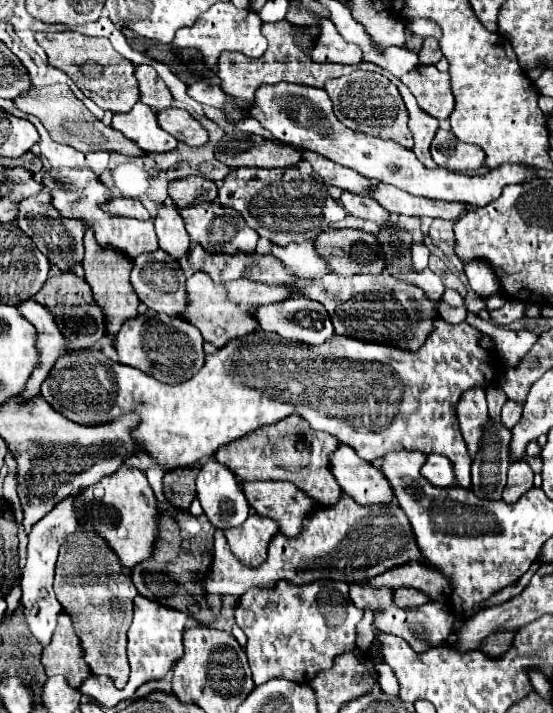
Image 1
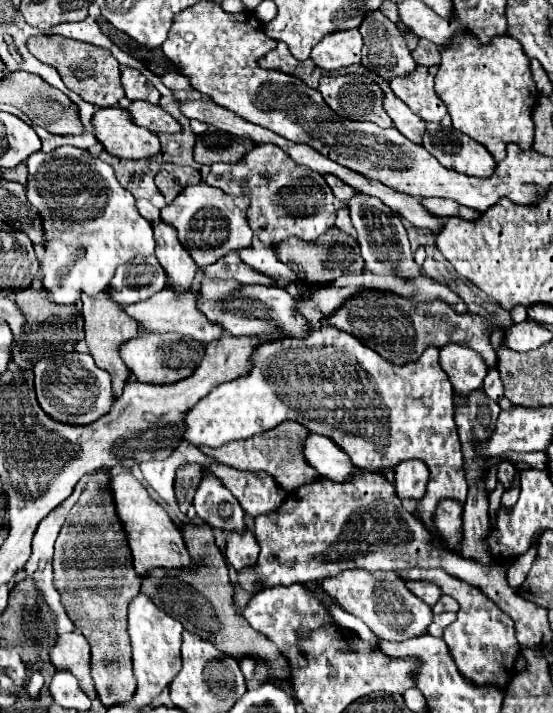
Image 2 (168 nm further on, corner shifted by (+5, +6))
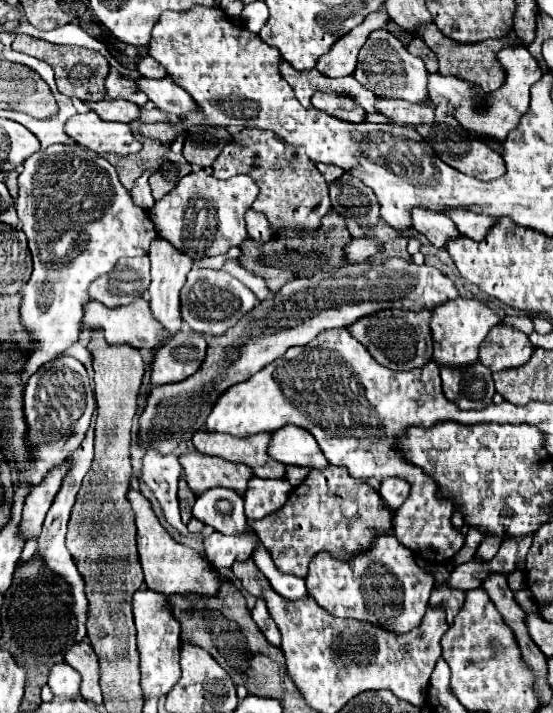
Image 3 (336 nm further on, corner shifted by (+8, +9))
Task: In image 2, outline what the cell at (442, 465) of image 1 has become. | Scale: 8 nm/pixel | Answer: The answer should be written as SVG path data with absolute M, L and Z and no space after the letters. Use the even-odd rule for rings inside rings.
M404 461L394 469L394 487L400 499L422 499L428 483L428 467L422 461Z

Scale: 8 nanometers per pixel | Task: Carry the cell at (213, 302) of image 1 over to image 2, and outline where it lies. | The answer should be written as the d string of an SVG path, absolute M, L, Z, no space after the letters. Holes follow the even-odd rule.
M166 287L166 289L162 289L160 293L156 293L154 297L146 299L146 301L124 307L124 311L148 333L168 333L168 331L170 333L180 333L180 335L188 335L188 337L206 345L206 343L218 339L224 331L218 325L212 325L210 321L206 321L204 315L200 315L200 311L196 307L196 297L198 295L200 295L200 291L196 291L196 289L188 289L188 291L178 293L172 287Z

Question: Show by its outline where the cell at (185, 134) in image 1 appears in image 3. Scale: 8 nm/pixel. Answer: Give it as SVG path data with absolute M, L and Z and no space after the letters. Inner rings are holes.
M105 98L99 102L87 102L91 110L95 110L103 120L113 120L113 122L125 122L131 124L135 120L139 120L141 108L129 100L113 100L113 98Z

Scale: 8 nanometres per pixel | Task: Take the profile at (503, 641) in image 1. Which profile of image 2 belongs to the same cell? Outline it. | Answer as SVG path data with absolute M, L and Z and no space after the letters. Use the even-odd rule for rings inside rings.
M406 569L400 571L400 575L408 581L430 581L440 585L440 589L454 597L460 605L460 621L454 621L452 625L446 627L444 631L444 641L448 645L448 651L460 671L460 675L464 675L464 679L468 679L468 683L472 685L494 685L494 687L502 687L502 683L508 683L516 669L516 657L520 651L520 645L516 643L516 635L514 635L514 627L512 627L512 619L508 619L508 615L504 615L504 611L500 611L492 601L488 601L488 597L484 597L478 587L472 587L470 583L464 583L456 577L450 577L446 571L442 569Z

